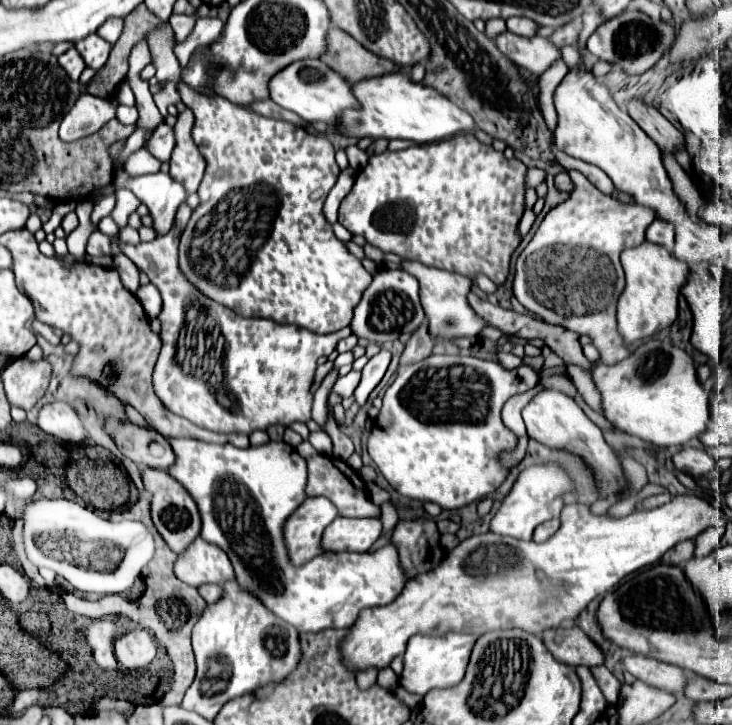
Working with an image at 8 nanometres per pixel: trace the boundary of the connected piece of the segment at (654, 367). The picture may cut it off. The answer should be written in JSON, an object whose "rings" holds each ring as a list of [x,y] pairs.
{"rings":[[[650,339],[644,345],[640,345],[626,361],[620,361],[618,365],[596,365],[592,379],[596,387],[602,393],[602,407],[604,407],[604,417],[616,425],[620,431],[628,435],[636,435],[646,443],[660,445],[660,447],[678,447],[686,445],[690,439],[700,437],[708,423],[710,423],[710,397],[712,393],[706,391],[700,381],[696,379],[696,367],[692,357],[674,347],[672,343],[664,343],[658,339]]]}

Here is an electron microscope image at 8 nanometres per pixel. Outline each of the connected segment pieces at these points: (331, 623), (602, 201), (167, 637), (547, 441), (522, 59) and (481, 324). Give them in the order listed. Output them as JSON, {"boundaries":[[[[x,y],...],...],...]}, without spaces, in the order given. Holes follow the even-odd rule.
{"boundaries":[[[[196,439],[168,441],[178,455],[176,465],[170,467],[168,473],[186,485],[186,491],[192,493],[194,501],[198,501],[198,509],[202,513],[200,537],[224,549],[232,561],[240,589],[254,595],[266,609],[296,627],[298,633],[320,633],[330,627],[350,627],[356,623],[362,609],[392,603],[402,593],[408,577],[400,565],[396,545],[386,545],[368,553],[324,553],[322,557],[314,557],[304,565],[294,565],[290,561],[284,543],[284,523],[308,497],[308,465],[294,447],[286,445],[284,441],[268,441],[266,445],[250,445],[246,449],[234,445],[210,445]]],[[[568,171],[570,179],[574,181],[574,193],[568,201],[560,203],[540,223],[534,239],[528,243],[526,251],[538,251],[548,245],[570,245],[570,247],[584,247],[594,249],[602,255],[608,255],[614,263],[620,259],[620,253],[628,247],[636,247],[644,241],[646,227],[656,219],[650,209],[634,203],[620,203],[602,191],[598,191],[582,173]]],[[[140,497],[138,501],[144,503],[136,503],[132,509],[128,509],[124,513],[124,519],[136,519],[142,521],[154,535],[156,539],[156,555],[150,561],[150,565],[142,571],[144,583],[146,583],[146,591],[144,595],[136,601],[138,609],[142,609],[142,617],[138,617],[138,623],[142,621],[142,627],[154,631],[154,635],[158,637],[158,641],[166,647],[170,661],[174,663],[174,681],[172,681],[172,689],[170,689],[170,697],[164,697],[162,703],[164,705],[178,705],[186,693],[186,689],[192,685],[194,675],[196,675],[196,663],[194,663],[194,653],[192,653],[192,645],[190,645],[190,633],[194,623],[200,619],[200,615],[206,609],[206,601],[202,601],[202,595],[182,583],[176,575],[174,575],[174,561],[178,559],[178,555],[166,545],[166,541],[162,539],[162,535],[158,535],[152,517],[150,517],[150,497]],[[178,619],[186,619],[180,627],[178,627]]],[[[542,389],[522,409],[522,419],[526,423],[530,439],[536,439],[552,449],[568,449],[568,451],[580,455],[590,467],[594,467],[596,475],[600,479],[602,497],[616,495],[622,489],[620,461],[616,459],[610,445],[604,441],[602,431],[586,417],[586,413],[580,409],[580,405],[572,397],[568,397],[566,393],[556,391],[556,389]]],[[[504,31],[494,37],[496,47],[518,67],[528,69],[532,75],[542,75],[552,61],[560,57],[560,49],[554,49],[544,37],[520,37],[516,33]]],[[[406,261],[402,263],[402,269],[410,271],[418,283],[420,283],[420,301],[428,319],[428,333],[432,339],[444,339],[444,341],[456,341],[462,337],[478,337],[482,333],[486,325],[486,321],[482,317],[478,317],[474,313],[474,309],[470,307],[466,295],[472,287],[472,281],[464,275],[458,273],[450,273],[450,271],[442,271],[442,269],[434,269],[416,261]]]]}

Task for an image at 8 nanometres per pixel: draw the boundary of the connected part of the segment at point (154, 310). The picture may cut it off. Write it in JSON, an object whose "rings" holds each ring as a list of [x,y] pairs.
{"rings":[[[148,283],[148,285],[142,285],[138,291],[136,291],[136,297],[142,301],[146,313],[148,313],[148,318],[153,319],[158,316],[160,309],[162,309],[162,297],[156,289],[156,285]]]}

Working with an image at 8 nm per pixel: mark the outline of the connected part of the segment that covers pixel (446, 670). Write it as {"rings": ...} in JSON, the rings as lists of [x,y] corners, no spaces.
{"rings":[[[446,631],[442,635],[414,635],[408,641],[404,653],[404,673],[400,675],[400,685],[418,695],[426,695],[430,689],[436,687],[456,685],[458,681],[462,681],[466,673],[470,653],[478,637],[480,635],[476,633],[458,633],[458,631]]]}

